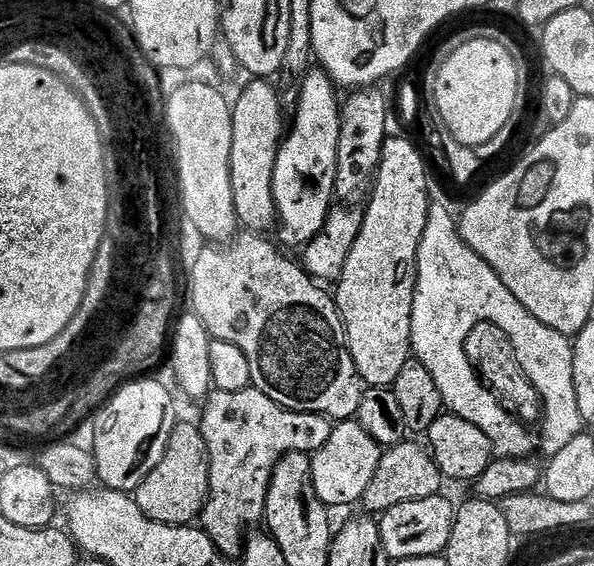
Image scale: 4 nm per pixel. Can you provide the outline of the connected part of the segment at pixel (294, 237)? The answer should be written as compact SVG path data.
M312 68L304 80L300 100L293 111L294 122L290 124L287 136L281 141L279 153L275 160L274 178L272 179L272 193L275 198L278 219L279 243L283 247L302 248L321 232L325 225L329 210L334 206L337 180L338 137L341 134L342 107L338 98L337 85L321 68Z

